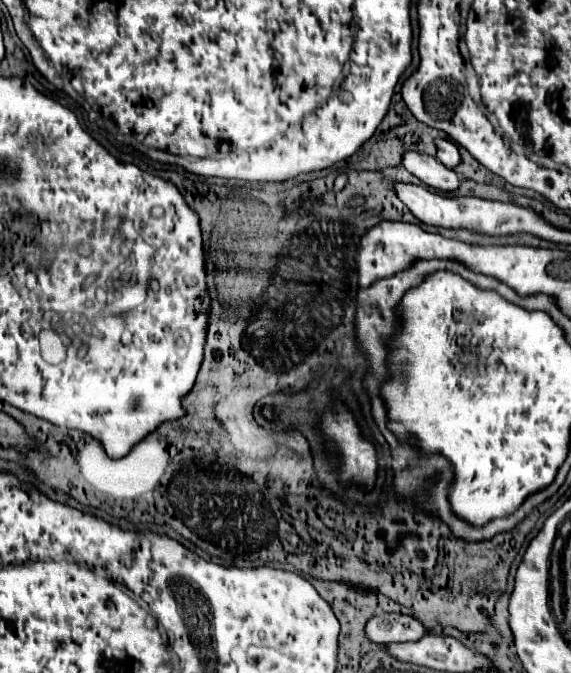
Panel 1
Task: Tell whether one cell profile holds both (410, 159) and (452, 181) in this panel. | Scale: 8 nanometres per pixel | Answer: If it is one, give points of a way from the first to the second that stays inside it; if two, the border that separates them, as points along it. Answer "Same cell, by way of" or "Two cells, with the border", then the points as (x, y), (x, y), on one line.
Same cell, by way of (452, 178)

